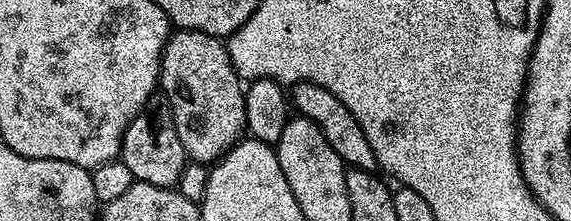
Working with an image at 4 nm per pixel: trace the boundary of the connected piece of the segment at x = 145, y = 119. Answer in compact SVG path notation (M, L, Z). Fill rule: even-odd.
M150 102L127 126L121 143L119 159L131 170L134 181L142 180L151 186L171 188L177 185L187 163L179 134L175 134L175 122L168 104Z

